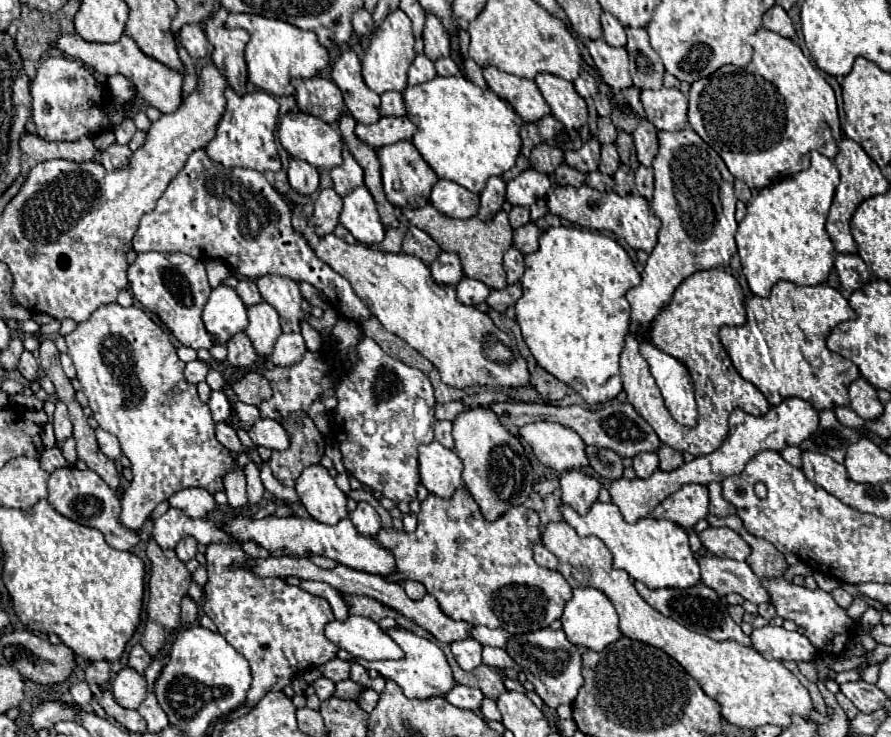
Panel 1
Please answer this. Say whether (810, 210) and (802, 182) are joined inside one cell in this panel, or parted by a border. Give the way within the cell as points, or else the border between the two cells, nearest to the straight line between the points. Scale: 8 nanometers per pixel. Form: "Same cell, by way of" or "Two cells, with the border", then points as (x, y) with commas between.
Same cell, by way of (810, 194)

